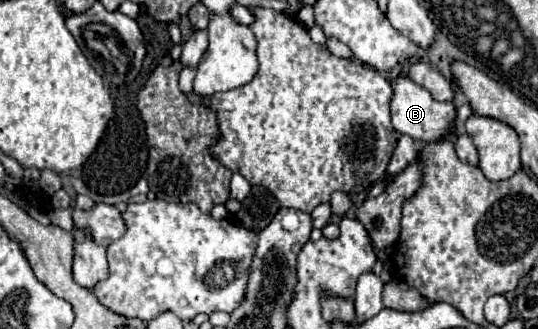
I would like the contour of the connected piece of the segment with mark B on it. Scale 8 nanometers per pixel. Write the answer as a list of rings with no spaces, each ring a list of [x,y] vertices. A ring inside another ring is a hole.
[[[396,77],[392,89],[394,89],[394,97],[390,103],[392,125],[400,135],[410,135],[414,141],[422,141],[422,143],[456,137],[456,133],[450,129],[456,119],[456,107],[452,101],[442,103],[442,101],[432,99],[432,95],[426,89],[418,87],[408,77]]]

